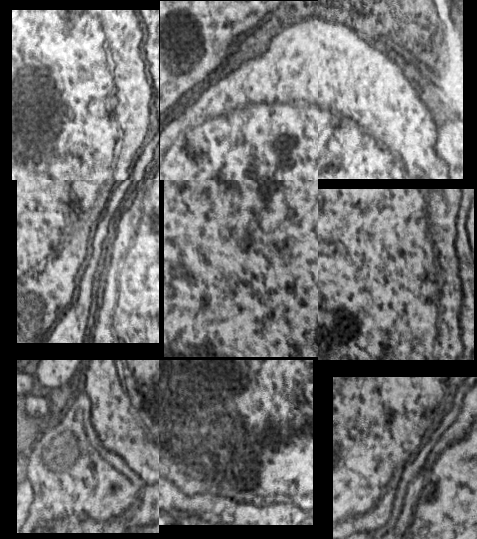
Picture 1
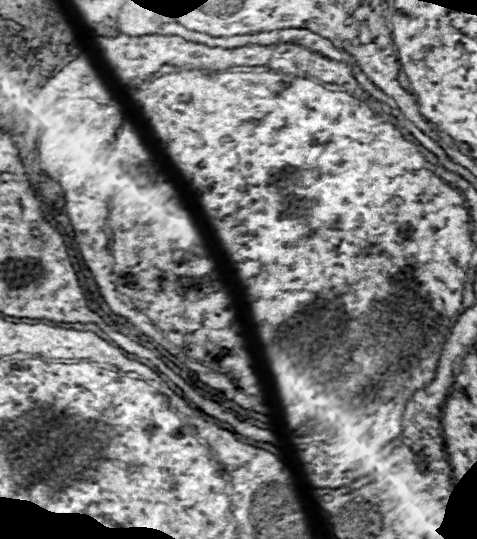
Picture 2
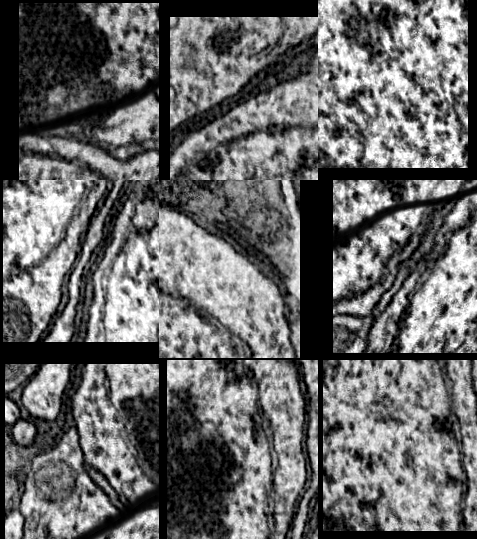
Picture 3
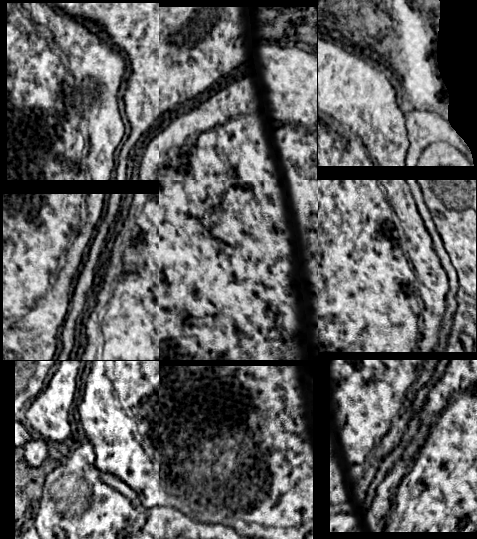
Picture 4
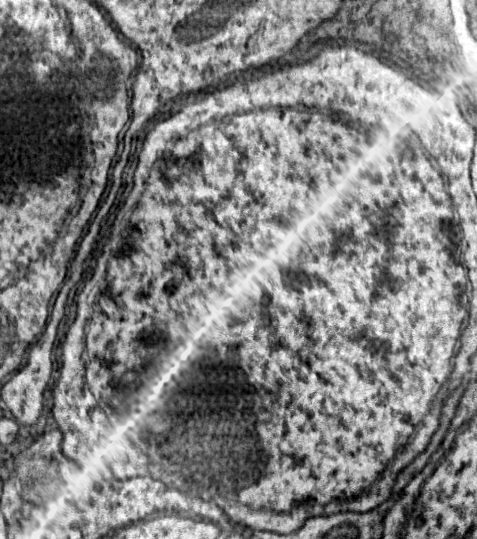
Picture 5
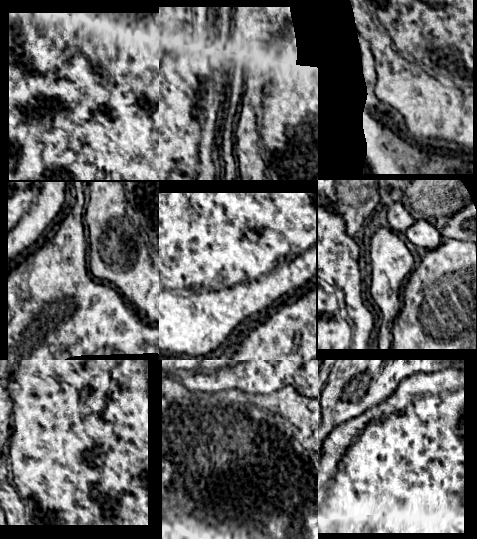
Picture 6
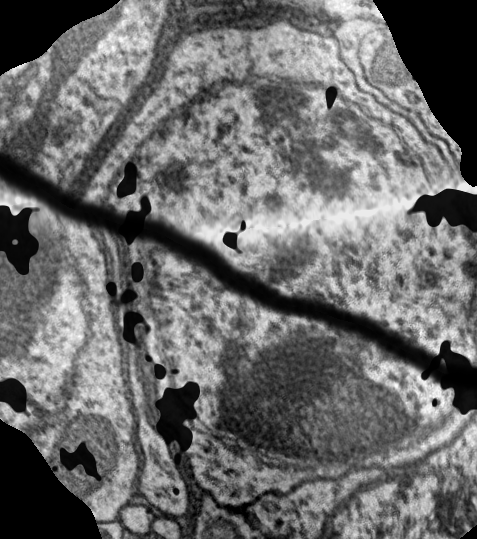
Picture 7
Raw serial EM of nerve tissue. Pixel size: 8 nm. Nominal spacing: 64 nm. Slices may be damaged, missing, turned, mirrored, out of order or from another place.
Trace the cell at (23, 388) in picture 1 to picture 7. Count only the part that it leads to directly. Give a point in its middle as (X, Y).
(138, 519)

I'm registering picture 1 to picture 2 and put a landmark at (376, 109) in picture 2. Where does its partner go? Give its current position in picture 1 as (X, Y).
(446, 402)

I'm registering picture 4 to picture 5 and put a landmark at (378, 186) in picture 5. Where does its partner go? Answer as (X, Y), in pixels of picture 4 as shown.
(319, 190)

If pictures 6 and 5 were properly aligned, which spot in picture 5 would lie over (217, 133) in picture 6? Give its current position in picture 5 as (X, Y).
(119, 204)

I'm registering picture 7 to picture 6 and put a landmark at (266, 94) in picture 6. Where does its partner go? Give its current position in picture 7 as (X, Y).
(88, 316)

